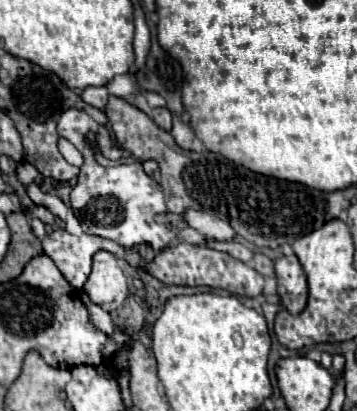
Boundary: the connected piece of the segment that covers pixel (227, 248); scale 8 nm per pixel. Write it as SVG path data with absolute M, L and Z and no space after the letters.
M206 240L206 244L204 244L204 246L214 248L214 250L220 250L220 252L226 252L226 254L230 254L230 256L234 256L234 258L238 258L238 260L246 262L246 264L252 260L252 250L248 250L244 244L240 244L240 242L236 242L236 240L232 240L232 242Z

